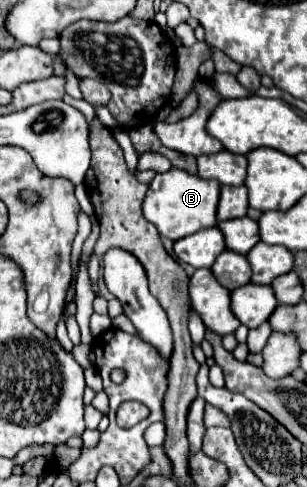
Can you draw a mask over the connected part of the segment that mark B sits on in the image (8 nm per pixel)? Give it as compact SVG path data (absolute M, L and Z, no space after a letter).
M170 169L166 173L158 173L148 189L144 199L144 215L148 221L156 225L156 229L168 239L182 239L194 235L200 229L208 229L216 225L216 205L220 197L220 183L206 181L198 175L190 175L182 169Z

